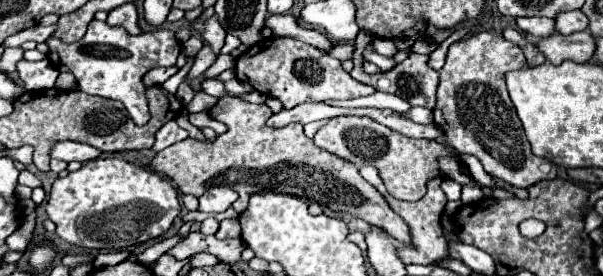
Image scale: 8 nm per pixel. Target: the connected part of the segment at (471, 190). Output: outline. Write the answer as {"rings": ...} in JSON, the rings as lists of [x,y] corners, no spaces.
{"rings":[[[471,182],[471,184],[465,184],[463,186],[463,192],[461,192],[461,204],[473,204],[477,200],[483,198],[483,188],[481,184],[477,182]]]}

